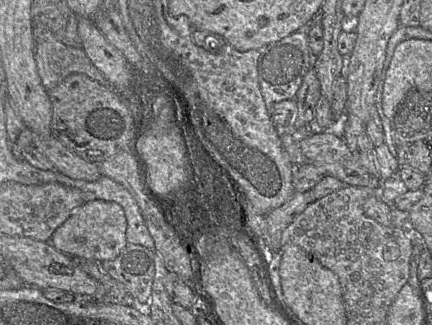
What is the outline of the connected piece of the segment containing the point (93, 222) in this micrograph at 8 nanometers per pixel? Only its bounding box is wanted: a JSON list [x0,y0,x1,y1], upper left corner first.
[50,200,128,262]

